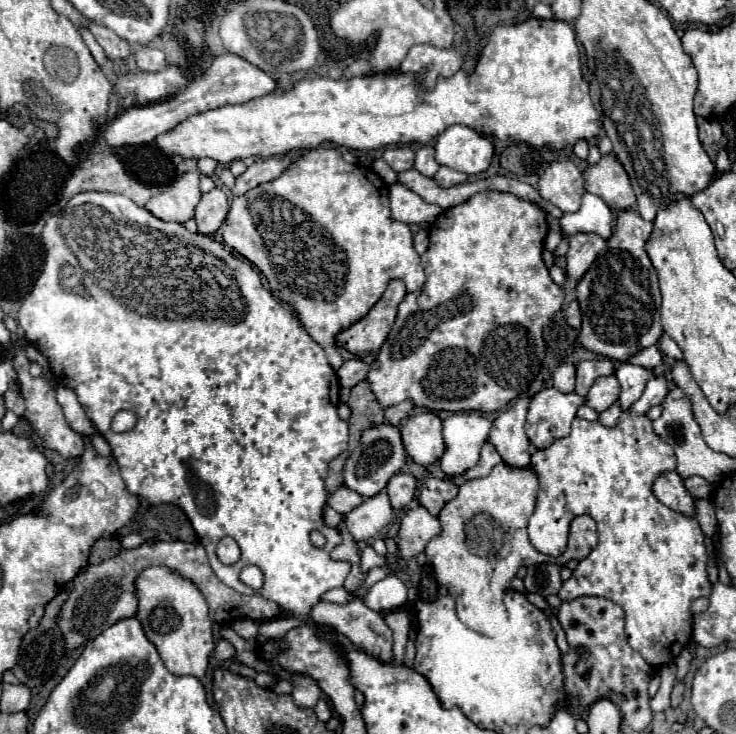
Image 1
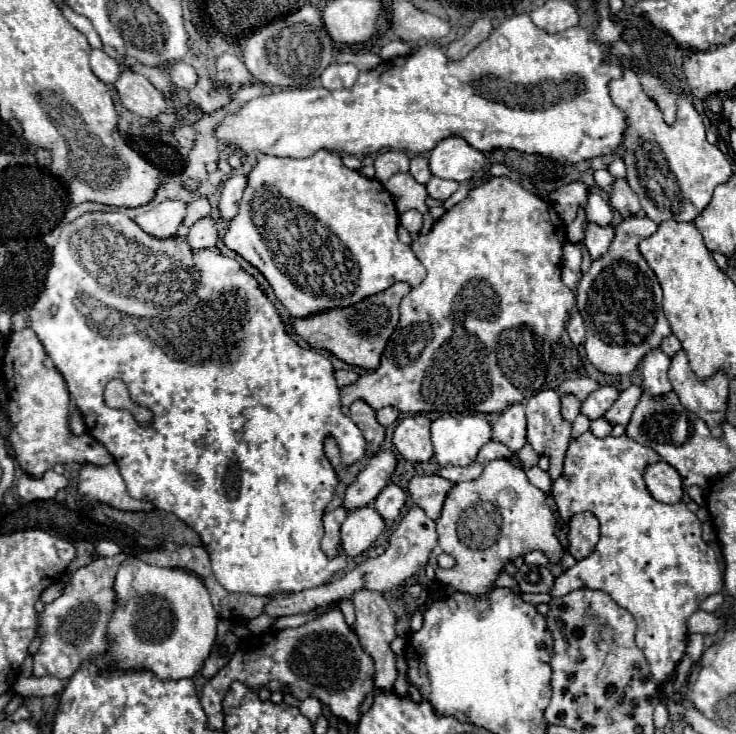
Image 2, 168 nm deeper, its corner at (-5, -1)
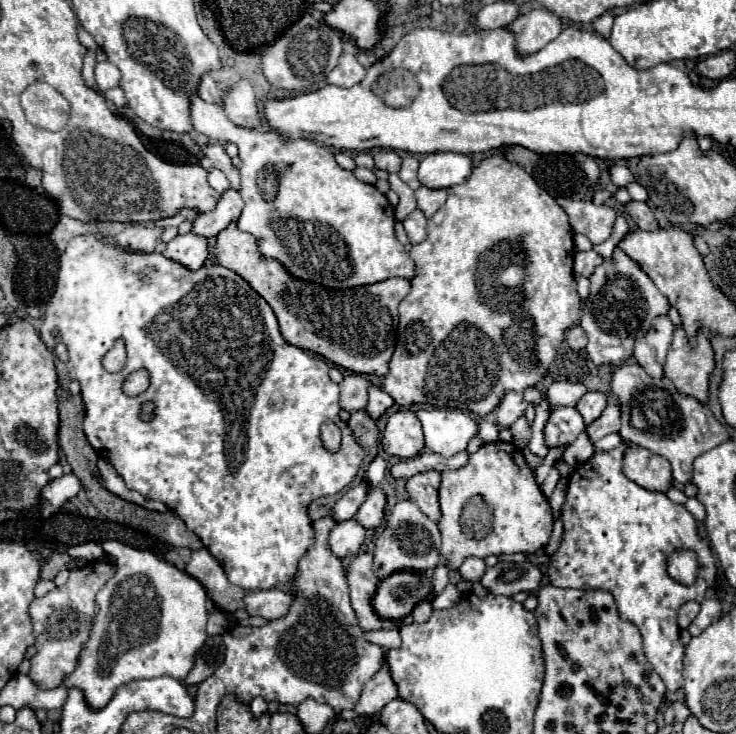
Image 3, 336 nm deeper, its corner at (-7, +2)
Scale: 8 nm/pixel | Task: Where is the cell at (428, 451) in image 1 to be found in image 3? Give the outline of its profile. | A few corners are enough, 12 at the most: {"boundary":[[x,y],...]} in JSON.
{"boundary":[[412,410],[390,414],[382,448],[414,458],[424,450],[422,424]]}

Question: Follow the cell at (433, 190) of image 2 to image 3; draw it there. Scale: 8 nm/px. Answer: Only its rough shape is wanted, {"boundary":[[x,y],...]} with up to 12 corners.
{"boundary":[[448,188],[416,190],[418,208],[428,218],[446,202]]}

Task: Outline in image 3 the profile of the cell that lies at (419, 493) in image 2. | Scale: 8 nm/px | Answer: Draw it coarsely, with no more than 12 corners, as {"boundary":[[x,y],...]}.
{"boundary":[[440,472],[414,474],[410,500],[434,522],[440,520]]}

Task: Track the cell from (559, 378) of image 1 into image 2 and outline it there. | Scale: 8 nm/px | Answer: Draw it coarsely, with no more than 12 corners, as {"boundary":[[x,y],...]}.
{"boundary":[[574,395],[562,397],[562,417],[570,423],[580,413]]}

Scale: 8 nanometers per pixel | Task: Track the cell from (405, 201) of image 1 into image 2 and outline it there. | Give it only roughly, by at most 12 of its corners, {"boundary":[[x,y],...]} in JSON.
{"boundary":[[416,209],[400,215],[400,225],[414,237],[422,229],[422,213]]}

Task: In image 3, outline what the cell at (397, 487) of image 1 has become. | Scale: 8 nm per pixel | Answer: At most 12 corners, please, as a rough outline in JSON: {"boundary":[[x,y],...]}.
{"boundary":[[374,488],[354,518],[376,528],[384,518],[386,494]]}

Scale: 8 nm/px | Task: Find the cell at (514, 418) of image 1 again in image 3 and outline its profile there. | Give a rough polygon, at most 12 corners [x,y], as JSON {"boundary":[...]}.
{"boundary":[[506,392],[496,410],[500,428],[526,414],[526,400]]}

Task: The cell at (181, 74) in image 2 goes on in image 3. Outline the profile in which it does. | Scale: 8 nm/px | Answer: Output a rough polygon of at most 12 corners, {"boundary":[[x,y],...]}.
{"boundary":[[206,74],[198,84],[198,96],[206,102],[220,104],[222,90]]}

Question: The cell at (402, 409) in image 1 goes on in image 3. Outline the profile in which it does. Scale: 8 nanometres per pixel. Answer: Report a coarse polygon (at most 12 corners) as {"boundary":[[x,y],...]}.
{"boundary":[[378,386],[368,392],[366,412],[378,420],[388,408],[394,406]]}

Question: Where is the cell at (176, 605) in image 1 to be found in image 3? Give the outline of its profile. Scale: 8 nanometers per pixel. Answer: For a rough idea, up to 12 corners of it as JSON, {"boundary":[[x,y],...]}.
{"boundary":[[118,540],[78,668],[92,708],[182,682],[206,632],[198,580]]}

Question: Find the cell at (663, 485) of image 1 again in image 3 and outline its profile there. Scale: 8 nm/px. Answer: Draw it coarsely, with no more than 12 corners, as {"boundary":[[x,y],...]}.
{"boundary":[[630,446],[624,474],[646,490],[672,488],[670,462]]}

